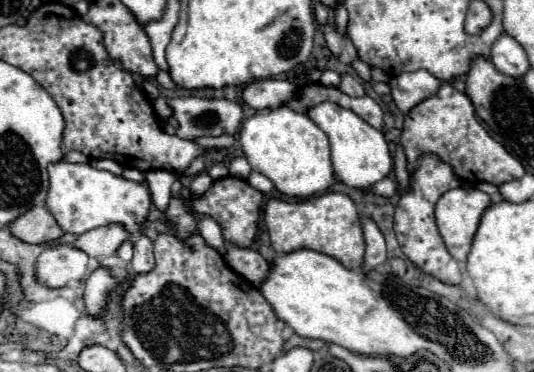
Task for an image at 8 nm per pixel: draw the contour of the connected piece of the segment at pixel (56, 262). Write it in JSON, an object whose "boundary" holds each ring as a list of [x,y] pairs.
{"boundary":[[[72,246],[44,250],[36,260],[36,280],[48,288],[62,288],[70,280],[84,280],[88,256]]]}

